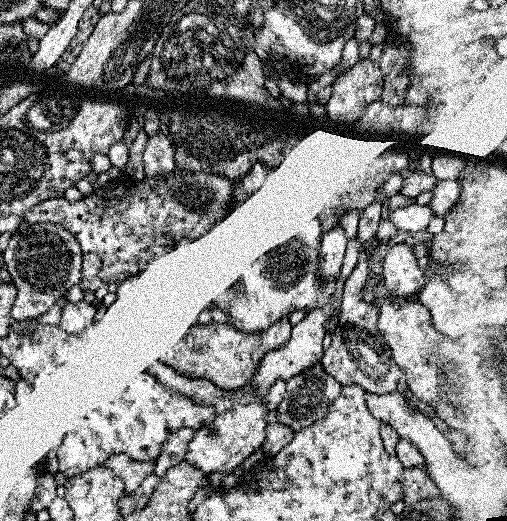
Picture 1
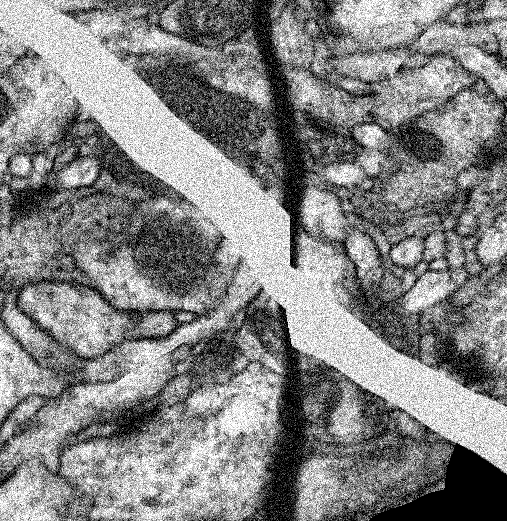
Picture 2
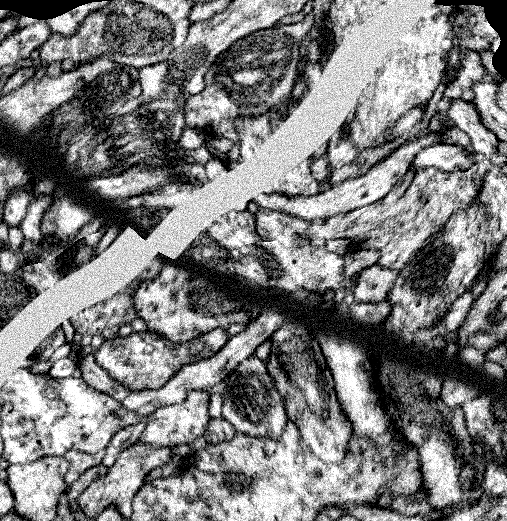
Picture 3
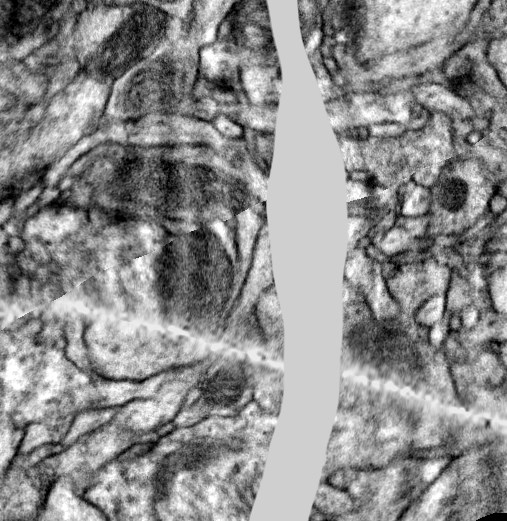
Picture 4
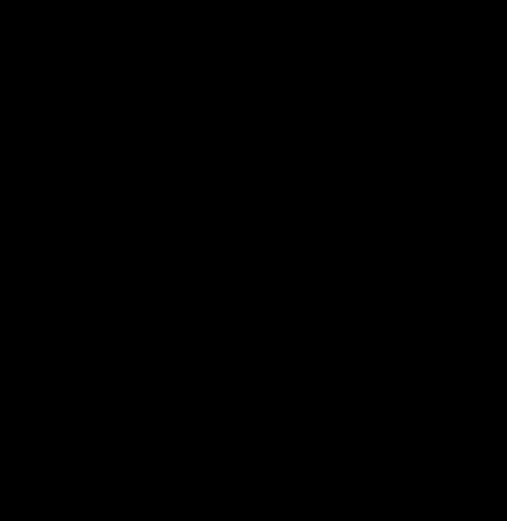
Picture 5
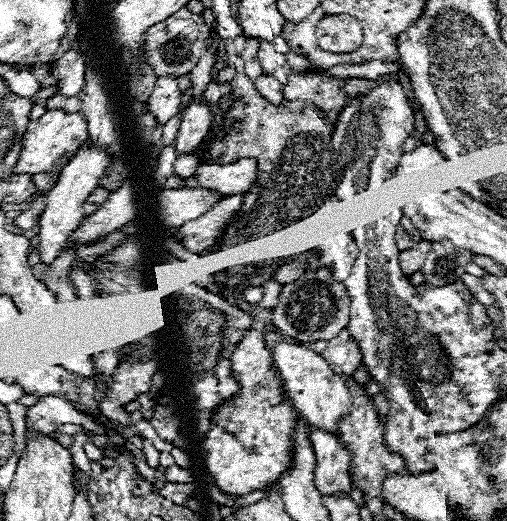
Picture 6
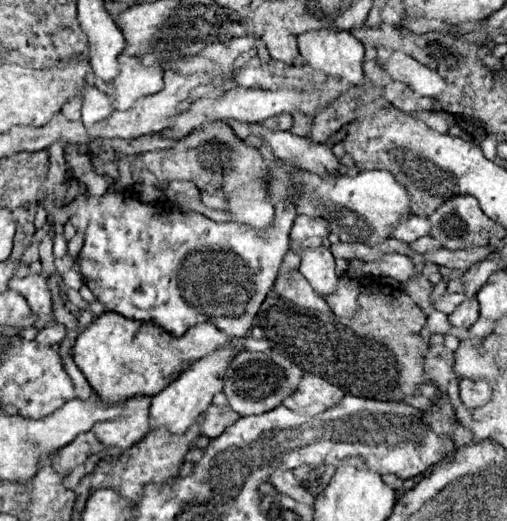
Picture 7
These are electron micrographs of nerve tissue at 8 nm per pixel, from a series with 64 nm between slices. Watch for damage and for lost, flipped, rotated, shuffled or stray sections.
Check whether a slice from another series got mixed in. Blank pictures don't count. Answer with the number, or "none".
none

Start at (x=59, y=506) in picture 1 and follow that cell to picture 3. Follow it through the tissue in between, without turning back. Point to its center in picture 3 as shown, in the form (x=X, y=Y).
(x=0, y=501)

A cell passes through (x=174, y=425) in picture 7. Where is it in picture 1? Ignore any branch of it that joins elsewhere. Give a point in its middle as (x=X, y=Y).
(x=224, y=444)

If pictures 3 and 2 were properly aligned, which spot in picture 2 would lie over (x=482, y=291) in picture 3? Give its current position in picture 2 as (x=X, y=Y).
(x=486, y=167)

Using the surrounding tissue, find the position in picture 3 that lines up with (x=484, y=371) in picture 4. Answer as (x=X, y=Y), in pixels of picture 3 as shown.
(x=495, y=407)

